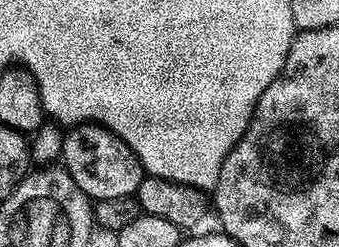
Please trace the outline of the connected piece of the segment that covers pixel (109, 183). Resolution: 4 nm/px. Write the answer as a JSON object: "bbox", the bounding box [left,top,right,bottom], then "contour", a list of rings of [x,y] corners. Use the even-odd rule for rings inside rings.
{"bbox":[60,122,147,200],"contour":[[[78,122],[66,133],[60,161],[90,200],[136,195],[139,184],[147,176],[128,144],[106,126],[98,126],[96,122]]]}

